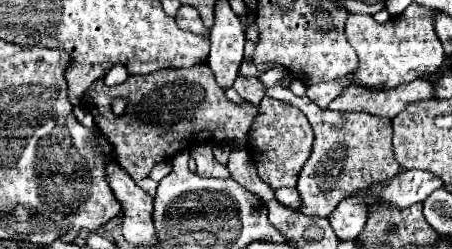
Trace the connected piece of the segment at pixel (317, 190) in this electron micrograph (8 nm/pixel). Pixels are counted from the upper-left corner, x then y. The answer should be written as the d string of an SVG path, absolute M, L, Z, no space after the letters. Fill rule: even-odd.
M282 86L267 88L265 93L299 108L307 116L315 132L311 156L305 162L297 182L297 190L303 200L303 214L329 216L331 210L343 198L347 198L347 194L355 194L355 190L365 190L371 184L371 178L379 178L379 174L399 172L399 164L393 158L393 128L389 118L379 118L367 112L333 112L329 108L321 110L305 96L296 96Z

